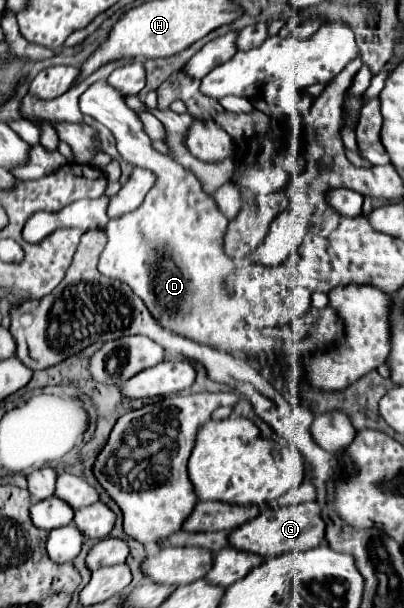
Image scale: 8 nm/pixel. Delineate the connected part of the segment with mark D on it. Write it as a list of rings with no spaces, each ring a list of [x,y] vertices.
[[[105,80],[95,82],[79,98],[79,108],[83,114],[93,116],[97,122],[101,122],[111,130],[111,134],[117,140],[117,150],[125,162],[151,170],[157,178],[153,188],[147,192],[143,204],[135,212],[123,214],[121,218],[113,218],[105,226],[107,246],[99,258],[97,266],[99,272],[111,280],[129,284],[131,290],[145,302],[151,316],[173,334],[181,334],[189,340],[211,346],[215,350],[223,350],[227,354],[243,354],[259,358],[265,368],[273,368],[281,354],[281,344],[275,338],[263,336],[259,330],[251,330],[251,326],[245,322],[245,318],[251,314],[251,304],[245,298],[235,296],[229,288],[229,280],[233,278],[239,266],[223,250],[223,236],[227,232],[229,220],[221,214],[215,200],[203,192],[201,182],[191,170],[183,168],[171,156],[165,156],[153,148],[151,138],[143,130],[143,122],[125,104],[121,92],[113,90]]]

